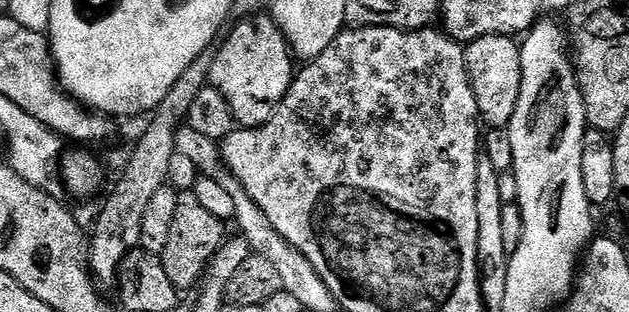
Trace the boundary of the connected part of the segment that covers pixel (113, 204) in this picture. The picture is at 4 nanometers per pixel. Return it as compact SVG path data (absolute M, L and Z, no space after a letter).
M210 51L202 53L192 63L192 67L188 67L188 71L184 71L184 75L176 79L176 87L172 87L172 91L164 95L164 103L160 103L154 110L154 122L143 131L142 138L138 141L138 150L127 159L126 166L118 177L118 186L107 195L106 202L102 205L102 214L94 225L94 234L91 232L88 237L90 272L95 282L117 282L118 268L126 262L126 256L133 249L139 248L140 231L144 227L148 202L151 201L152 195L156 195L156 191L160 191L160 187L164 187L171 180L170 168L173 167L174 161L176 162L176 126L189 118L196 95L200 95L200 91L207 88L214 56Z

